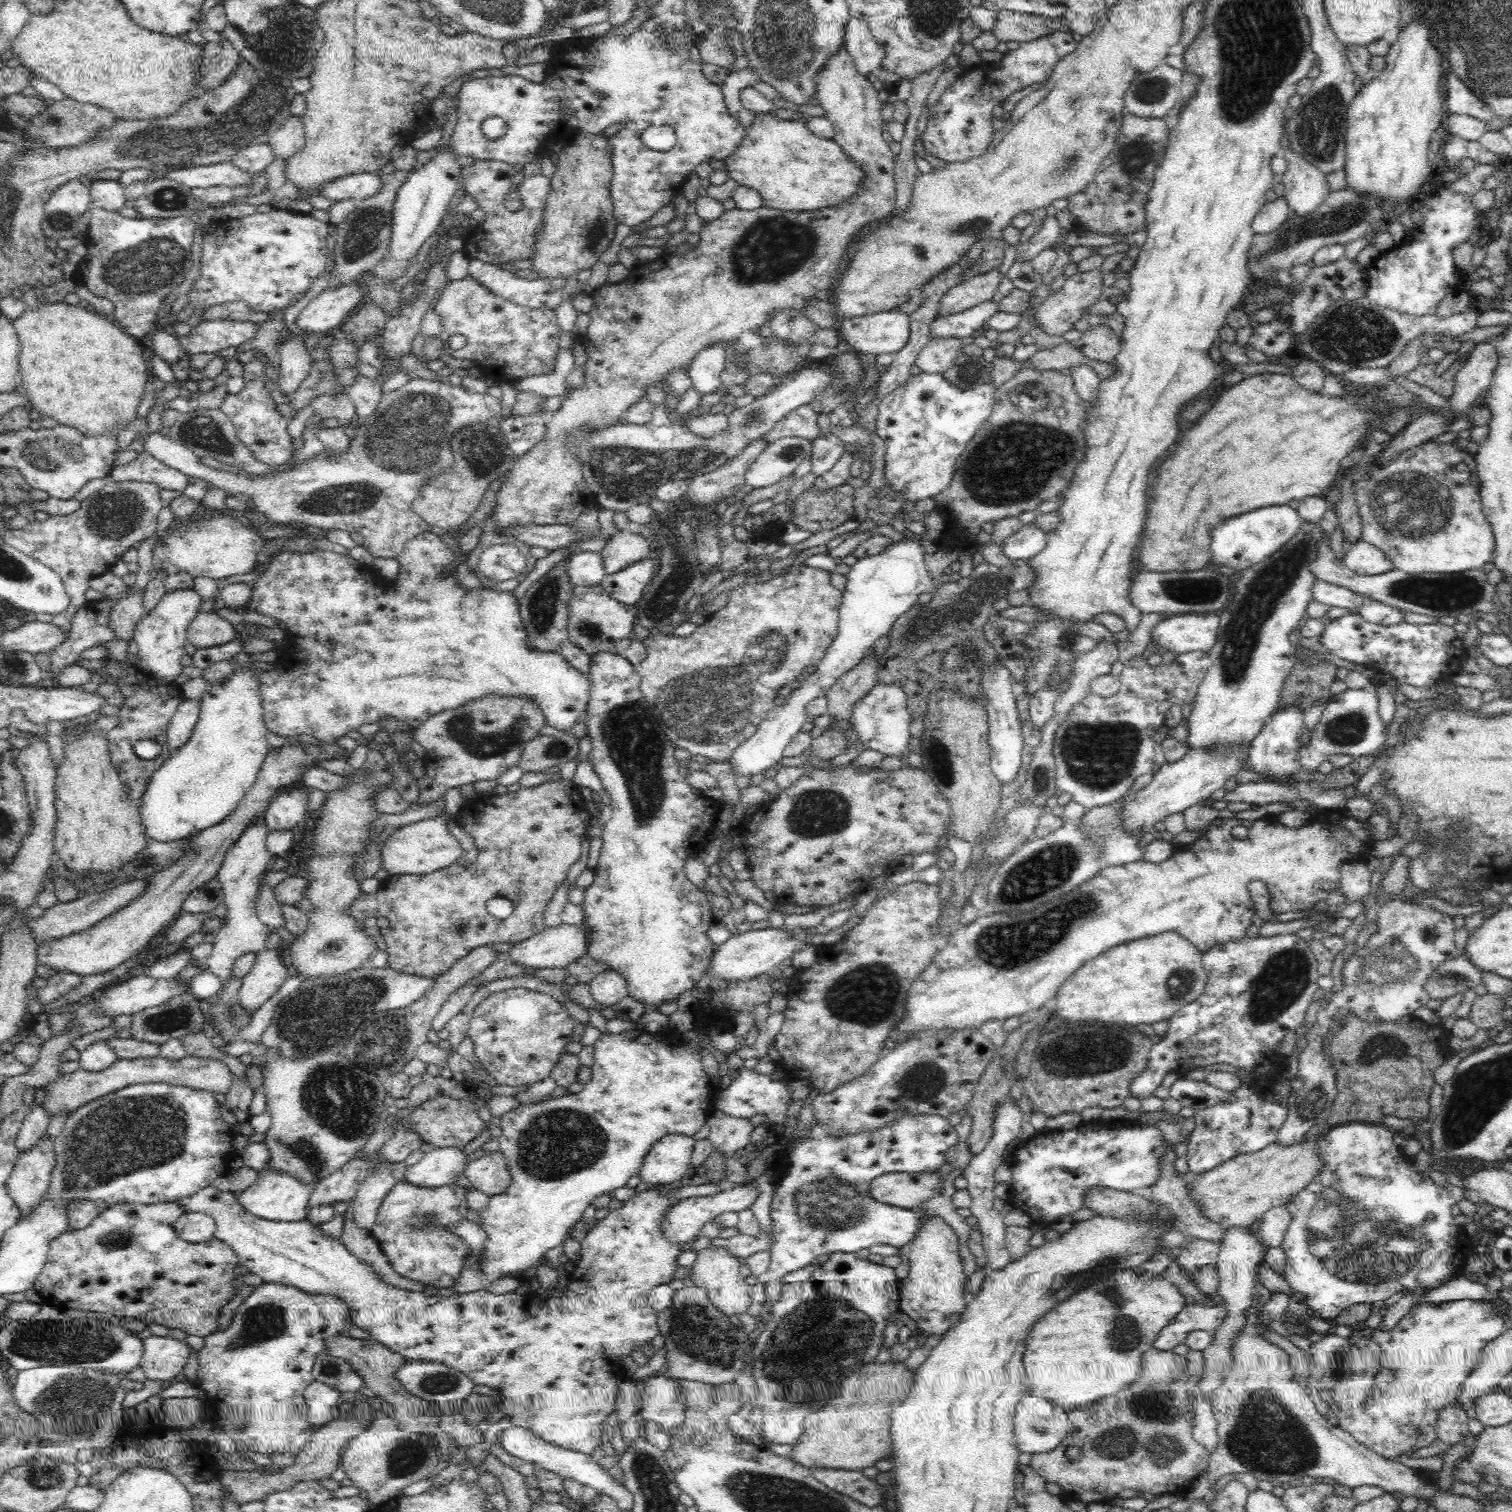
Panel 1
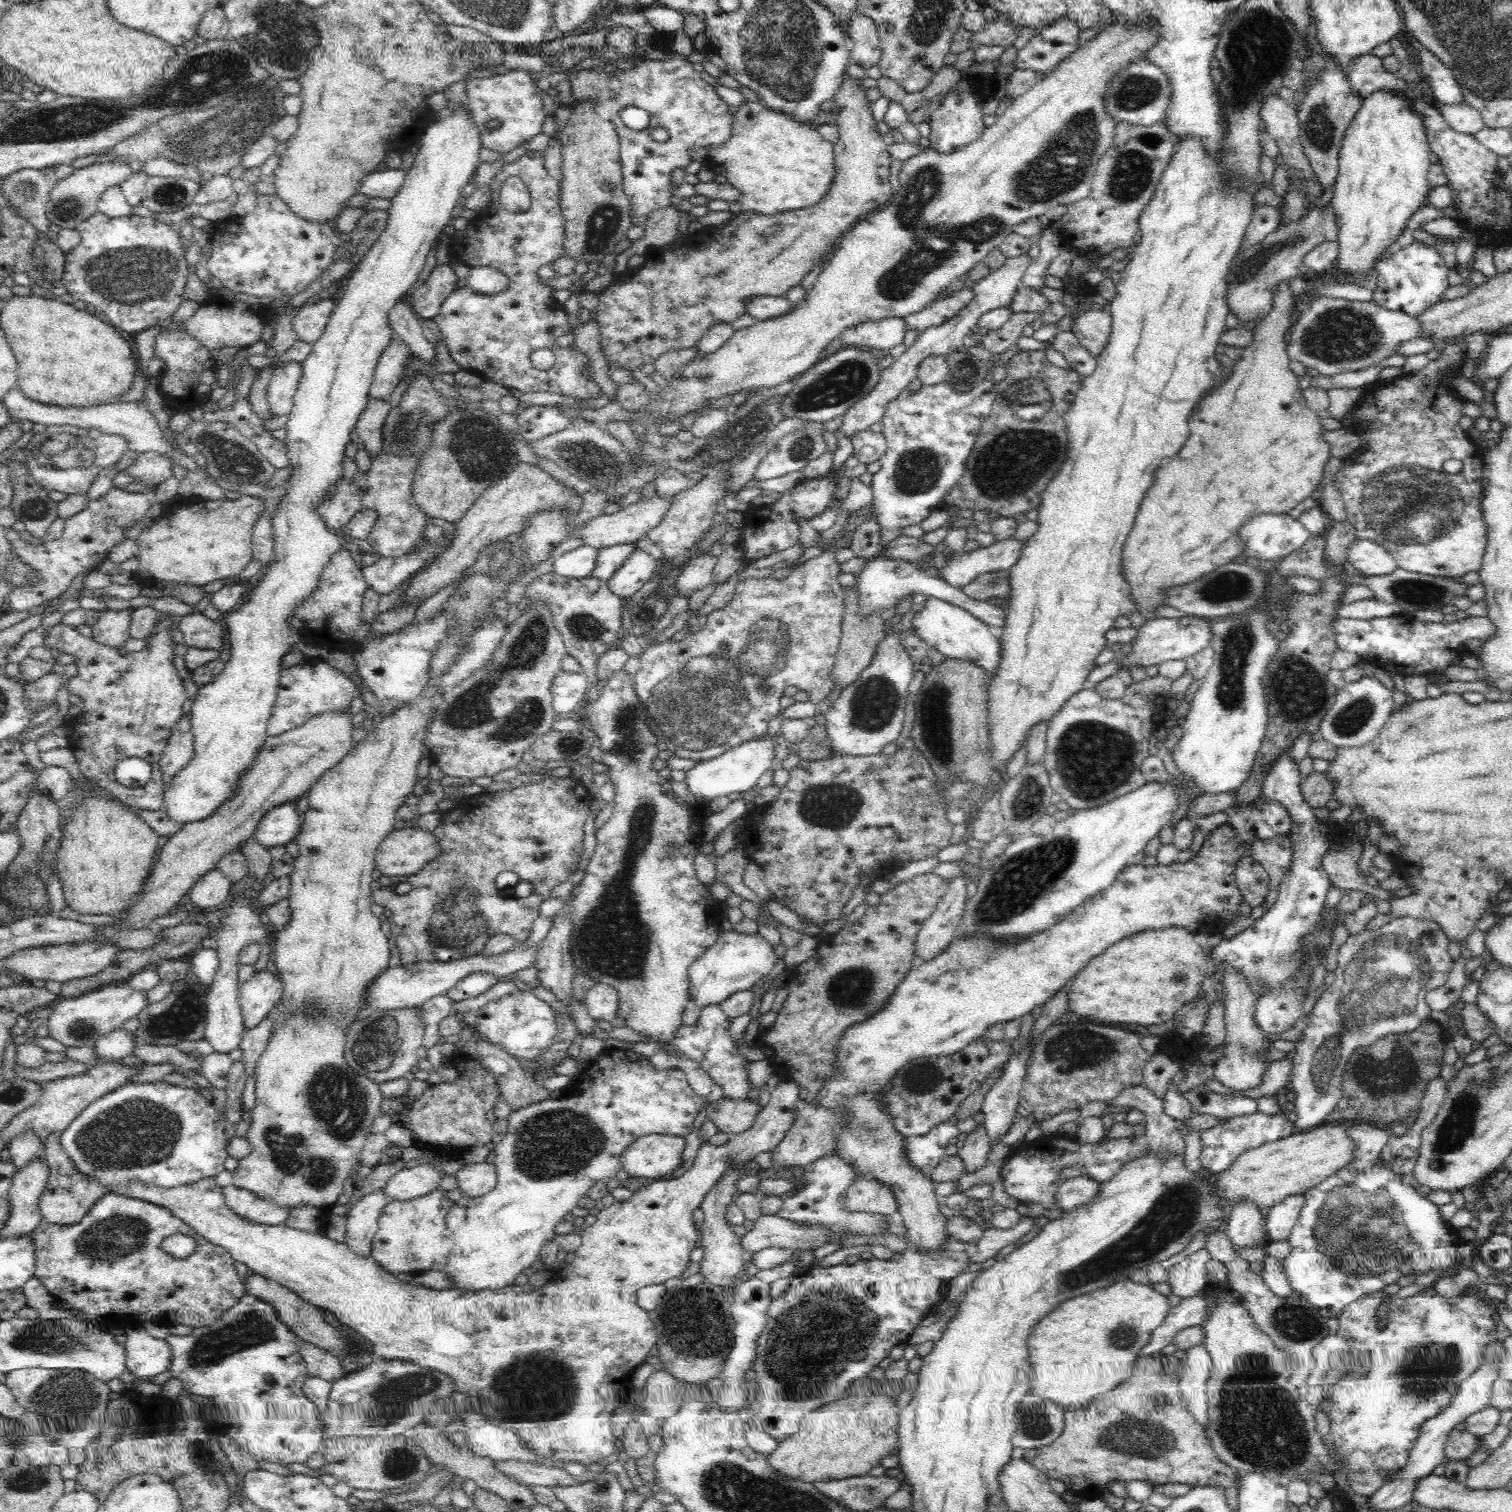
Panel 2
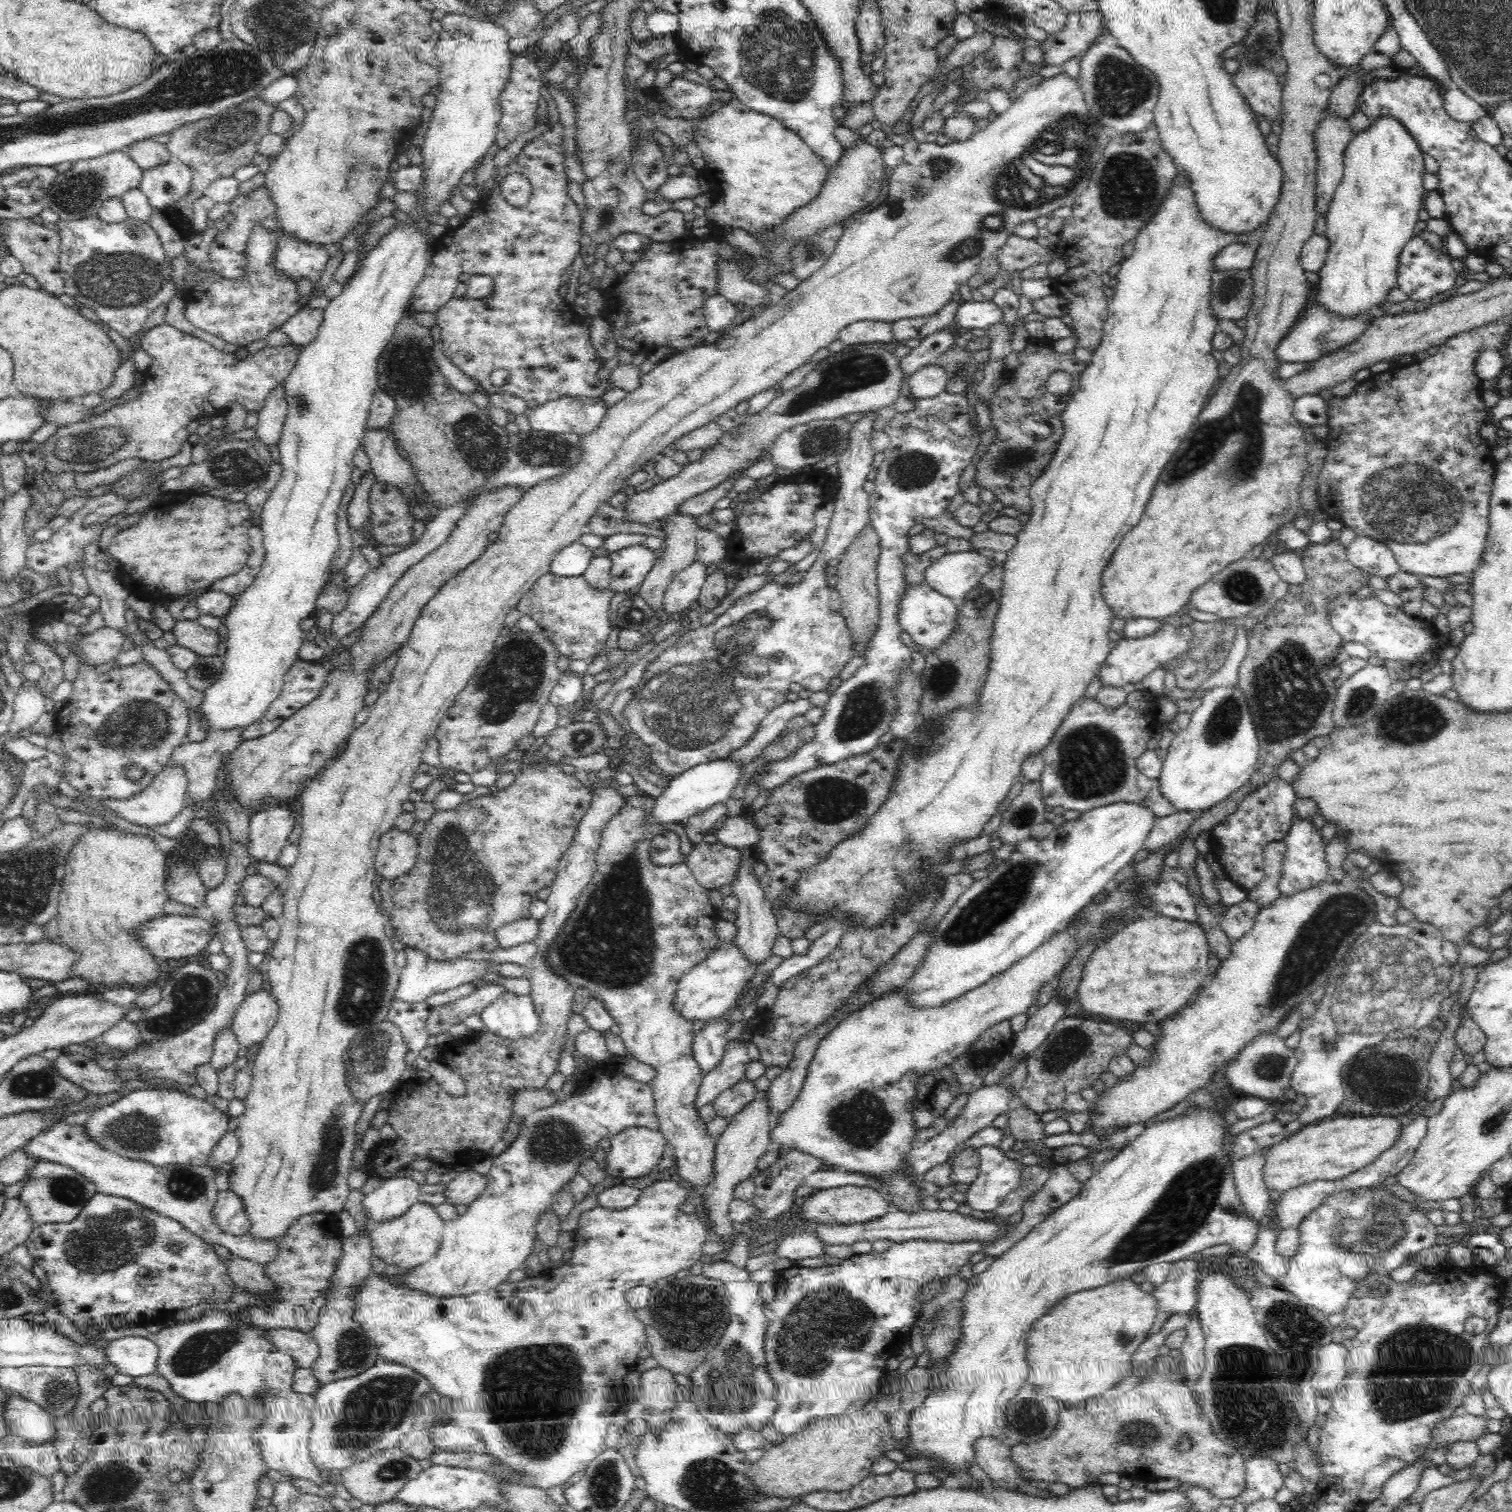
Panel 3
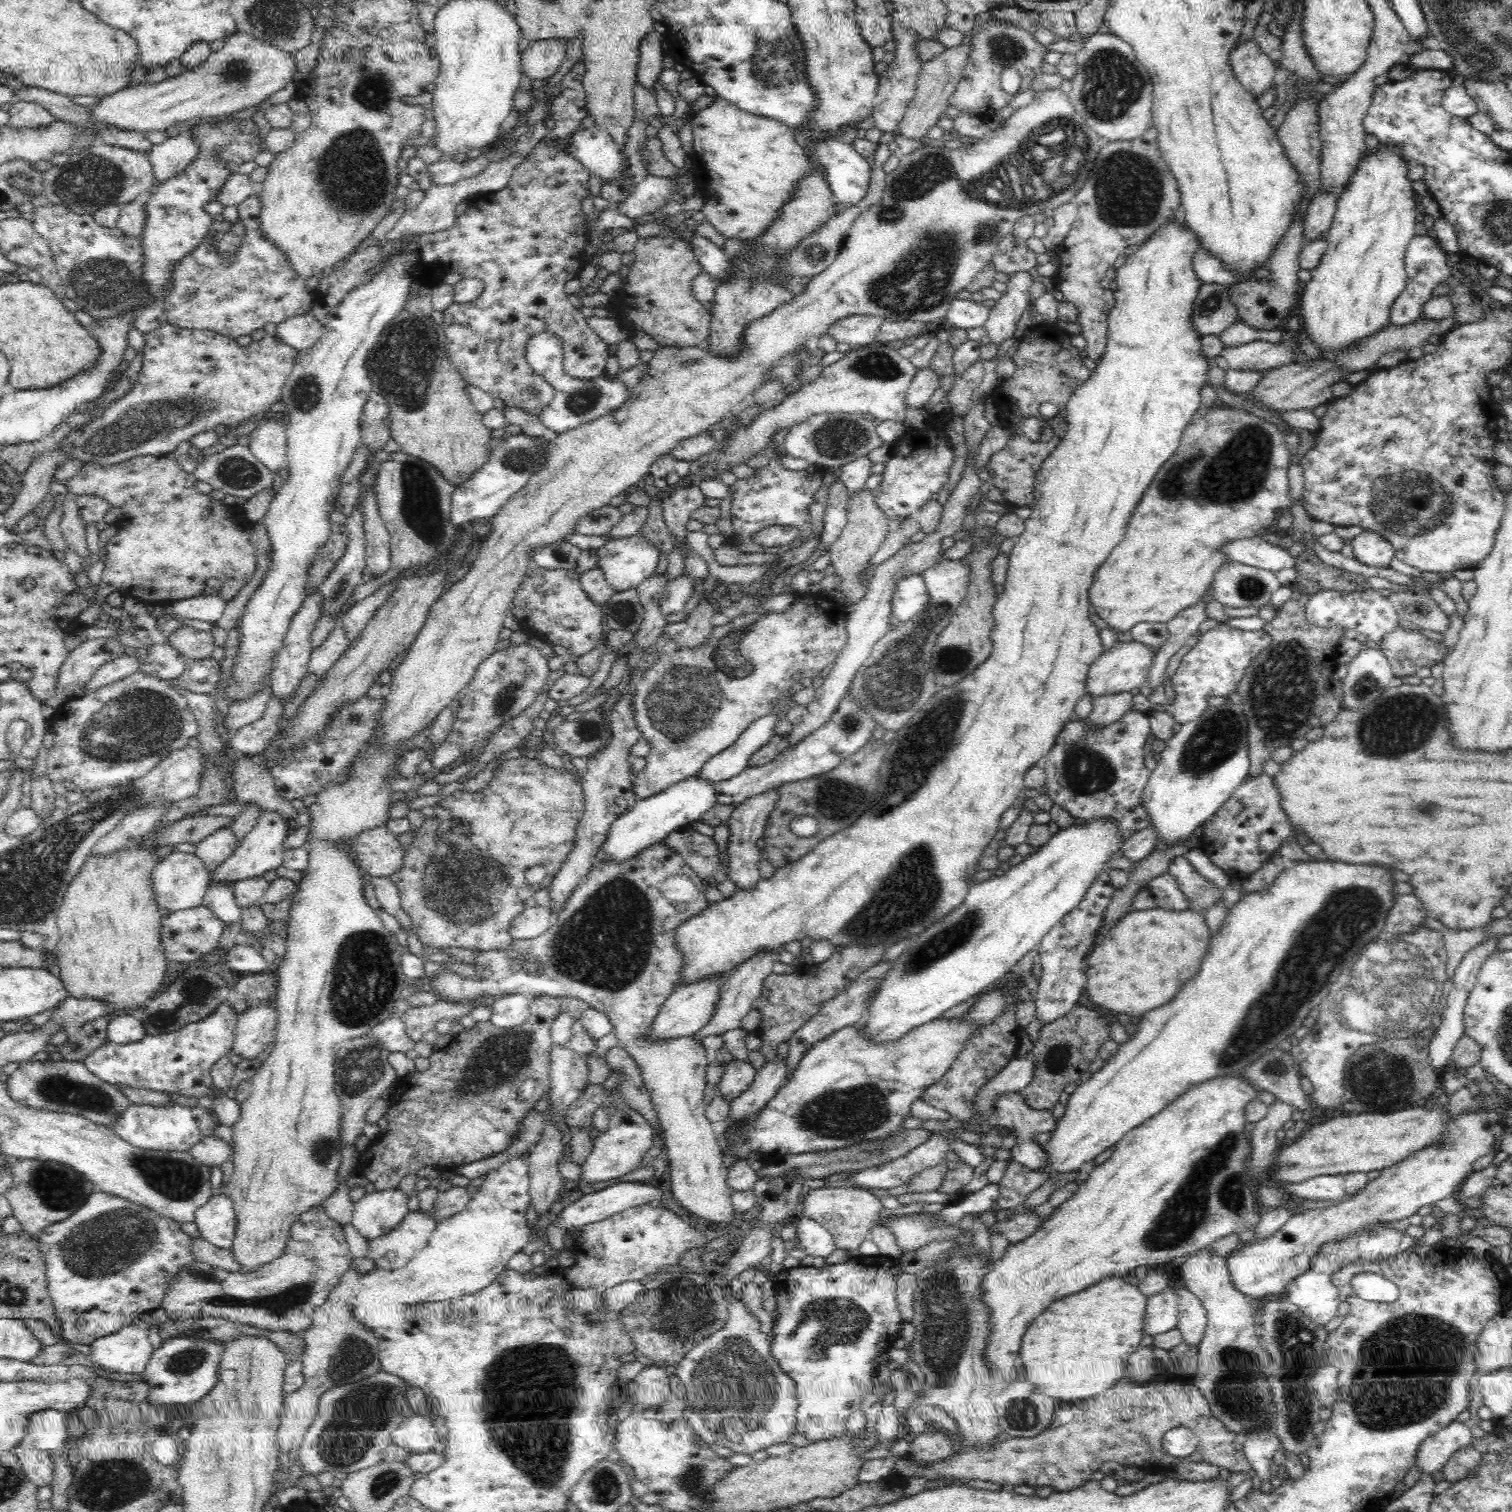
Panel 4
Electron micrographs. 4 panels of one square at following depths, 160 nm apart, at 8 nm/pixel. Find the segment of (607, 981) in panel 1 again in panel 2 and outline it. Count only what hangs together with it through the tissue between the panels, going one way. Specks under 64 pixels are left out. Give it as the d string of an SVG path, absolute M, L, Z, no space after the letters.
M595 982L588 988L584 1001L593 1019L611 1021L617 1016L619 994L609 984Z

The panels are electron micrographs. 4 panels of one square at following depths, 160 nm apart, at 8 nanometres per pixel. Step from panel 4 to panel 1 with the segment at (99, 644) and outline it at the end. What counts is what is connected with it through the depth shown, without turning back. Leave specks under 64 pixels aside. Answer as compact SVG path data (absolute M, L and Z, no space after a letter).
M130 586L116 601L111 612L109 625L117 638L130 641L133 638L134 626L145 615L144 590Z

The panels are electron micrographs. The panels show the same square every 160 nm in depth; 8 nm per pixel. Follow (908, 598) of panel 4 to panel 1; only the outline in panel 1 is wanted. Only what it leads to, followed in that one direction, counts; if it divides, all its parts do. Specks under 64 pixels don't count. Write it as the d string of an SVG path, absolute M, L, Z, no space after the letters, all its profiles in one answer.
M1001 664L997 667L986 667L981 687L988 697L987 721L988 721L988 740L991 746L990 751L990 770L1001 783L1010 783L1015 780L1022 766L1023 738L1020 728L1020 715L1016 709L1015 686L1008 669Z

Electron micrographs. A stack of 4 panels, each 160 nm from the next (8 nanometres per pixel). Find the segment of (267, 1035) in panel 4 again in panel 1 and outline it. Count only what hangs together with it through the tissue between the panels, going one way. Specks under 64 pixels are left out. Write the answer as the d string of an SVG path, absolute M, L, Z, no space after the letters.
M280 948L264 949L255 956L256 961L250 972L241 978L242 985L236 996L242 1008L254 1012L293 973L293 970L284 964Z

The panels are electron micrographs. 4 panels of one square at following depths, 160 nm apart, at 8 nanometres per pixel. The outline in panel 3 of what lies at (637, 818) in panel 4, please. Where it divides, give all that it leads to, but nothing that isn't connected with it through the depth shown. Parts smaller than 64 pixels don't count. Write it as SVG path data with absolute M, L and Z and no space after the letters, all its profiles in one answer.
M727 758L698 764L677 774L669 781L668 788L656 798L653 812L655 822L685 822L694 814L710 808L712 804L725 803L742 780L746 764Z

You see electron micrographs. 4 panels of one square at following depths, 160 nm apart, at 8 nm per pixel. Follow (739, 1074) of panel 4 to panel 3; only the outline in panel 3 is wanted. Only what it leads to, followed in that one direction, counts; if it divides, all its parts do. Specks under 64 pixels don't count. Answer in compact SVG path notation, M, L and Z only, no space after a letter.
M742 1079L732 1088L727 1088L718 1098L712 1102L716 1116L730 1120L736 1116L745 1106L748 1106L755 1098L757 1092L754 1083Z

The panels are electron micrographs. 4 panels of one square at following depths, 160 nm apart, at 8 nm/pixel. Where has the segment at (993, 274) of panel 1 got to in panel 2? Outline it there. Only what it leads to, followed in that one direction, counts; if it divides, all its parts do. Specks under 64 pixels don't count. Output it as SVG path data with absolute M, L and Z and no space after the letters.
M973 286L962 287L951 296L935 299L914 314L907 314L905 320L907 330L924 332L930 326L938 326L946 320L954 318L973 297Z

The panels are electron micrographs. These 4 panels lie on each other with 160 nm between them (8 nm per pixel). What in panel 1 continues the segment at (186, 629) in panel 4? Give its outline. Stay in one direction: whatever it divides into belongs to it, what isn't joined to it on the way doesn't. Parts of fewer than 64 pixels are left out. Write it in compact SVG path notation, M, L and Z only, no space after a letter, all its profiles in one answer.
M214 612L198 613L187 628L188 642L198 649L223 645L237 637L236 626Z

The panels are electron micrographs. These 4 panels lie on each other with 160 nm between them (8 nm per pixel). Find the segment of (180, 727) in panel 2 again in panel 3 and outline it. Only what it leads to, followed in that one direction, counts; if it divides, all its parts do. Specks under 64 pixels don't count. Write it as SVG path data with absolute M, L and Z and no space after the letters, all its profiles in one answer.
M166 764L156 775L150 786L128 800L102 800L100 804L108 806L110 810L118 812L119 816L140 826L160 826L170 822L183 808L184 796L187 792L188 777L183 766L169 766Z

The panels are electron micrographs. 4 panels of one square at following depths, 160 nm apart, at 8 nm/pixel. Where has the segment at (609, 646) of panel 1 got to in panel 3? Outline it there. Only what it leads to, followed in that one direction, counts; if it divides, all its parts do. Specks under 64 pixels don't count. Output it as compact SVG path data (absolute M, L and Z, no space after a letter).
M546 573L524 594L517 604L522 614L528 614L541 630L545 630L561 656L570 660L589 661L606 644L612 630L610 600L615 592L607 588L592 588L583 576L561 577Z

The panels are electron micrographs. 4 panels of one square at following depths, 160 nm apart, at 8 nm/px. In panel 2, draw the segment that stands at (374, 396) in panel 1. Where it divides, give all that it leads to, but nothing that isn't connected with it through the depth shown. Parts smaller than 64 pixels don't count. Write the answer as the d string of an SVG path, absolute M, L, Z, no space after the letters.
M369 396L366 409L360 413L354 436L364 444L368 455L378 455L383 448L382 430L390 408L392 407L388 400L372 399L372 396Z

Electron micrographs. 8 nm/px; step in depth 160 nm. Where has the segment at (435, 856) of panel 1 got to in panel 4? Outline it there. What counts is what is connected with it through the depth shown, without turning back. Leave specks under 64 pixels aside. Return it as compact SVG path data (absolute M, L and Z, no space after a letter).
M387 825L360 833L353 842L355 862L373 877L388 878L403 867L405 848Z

